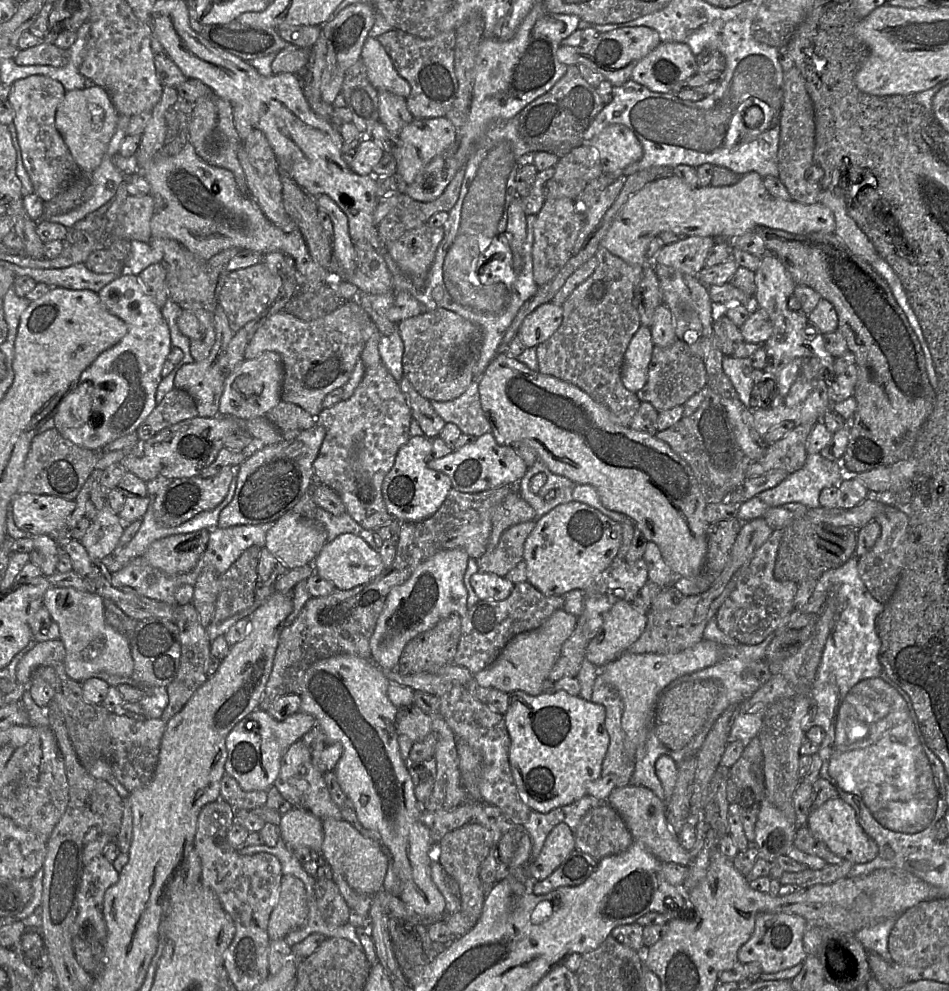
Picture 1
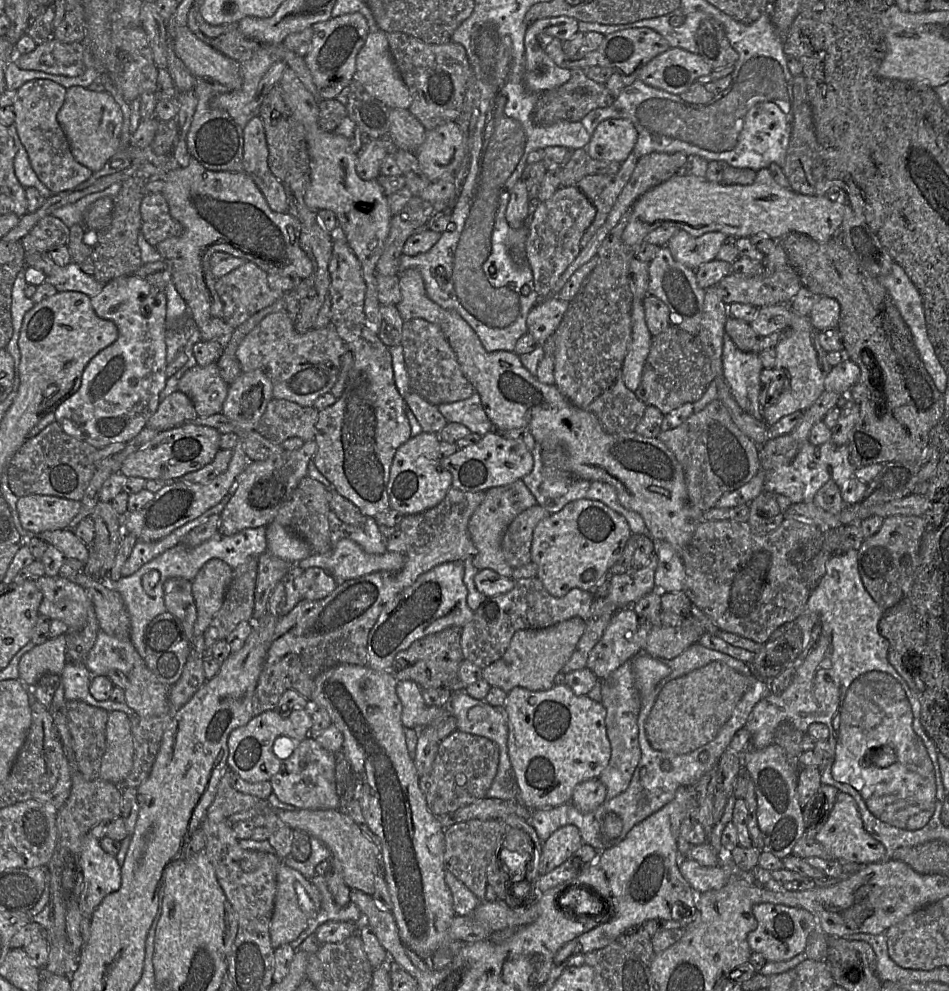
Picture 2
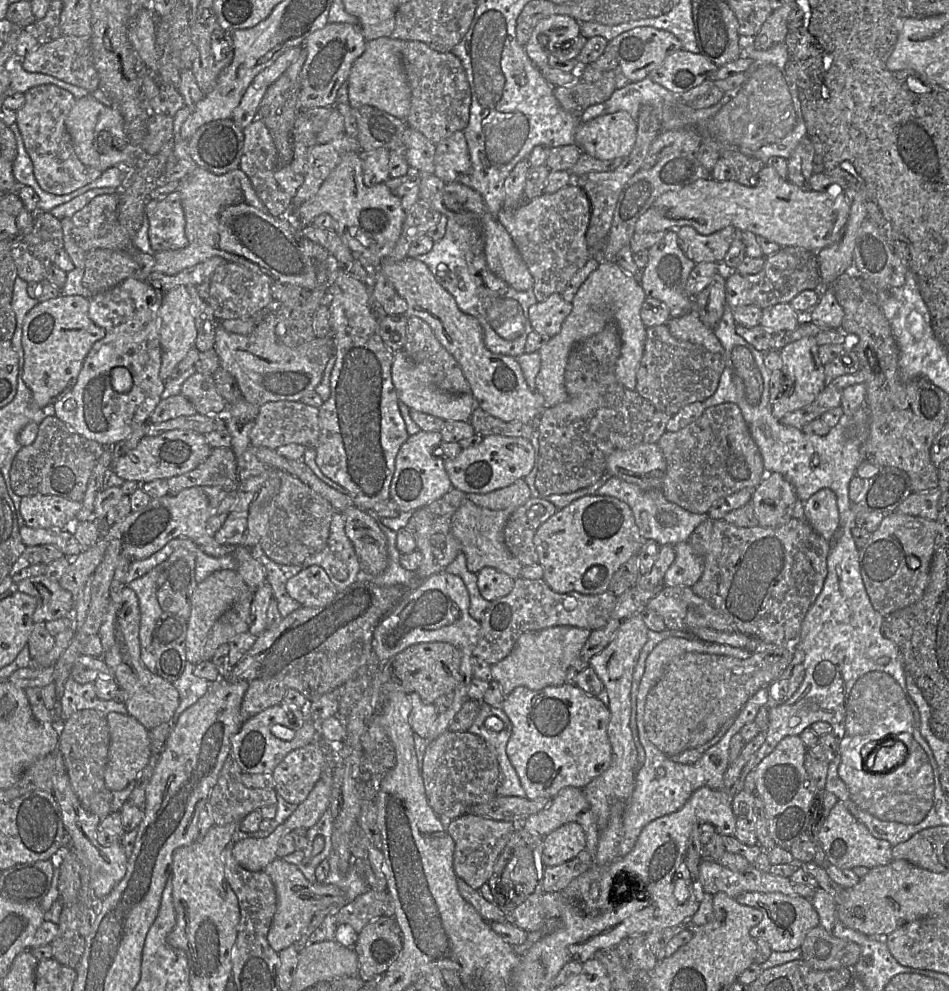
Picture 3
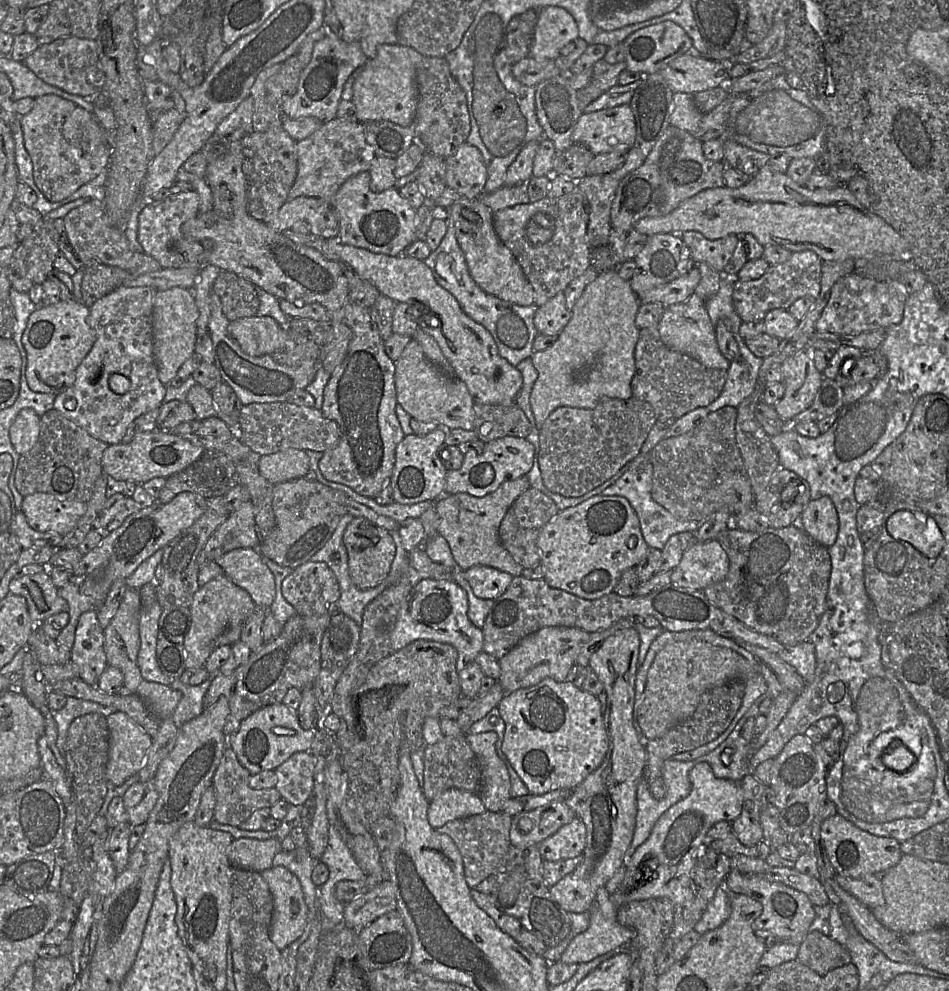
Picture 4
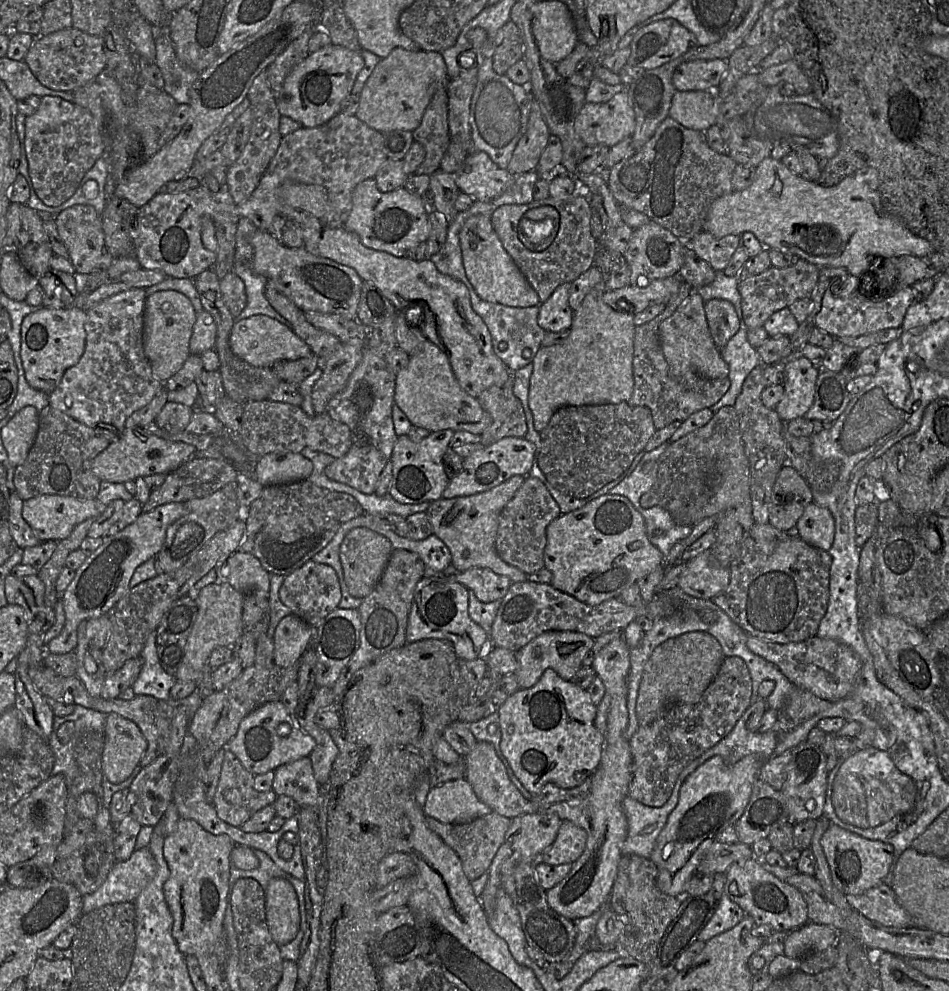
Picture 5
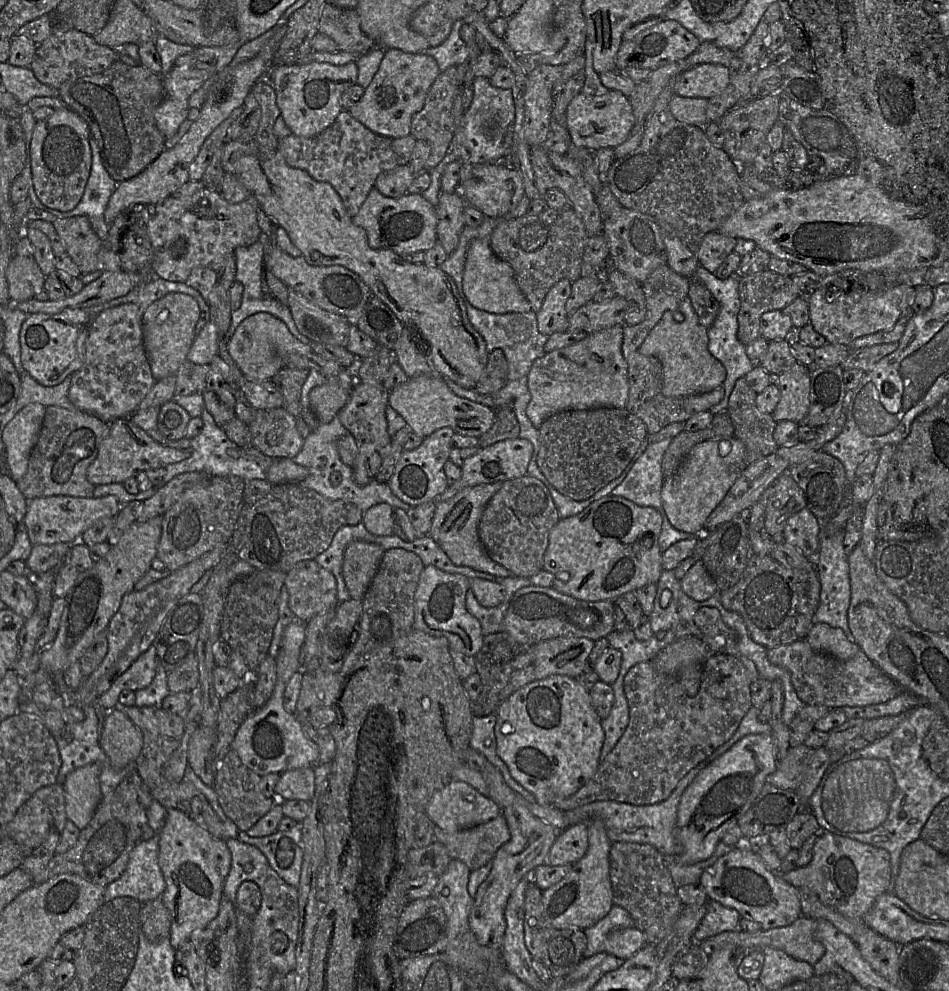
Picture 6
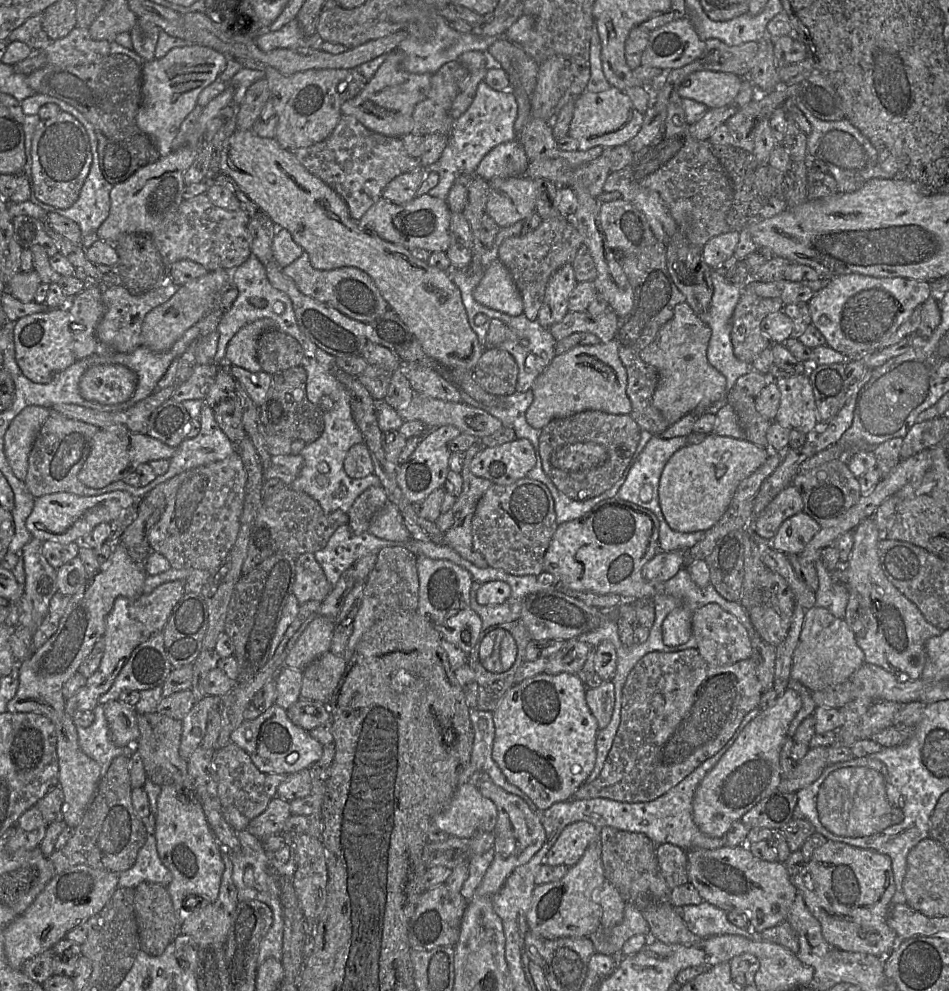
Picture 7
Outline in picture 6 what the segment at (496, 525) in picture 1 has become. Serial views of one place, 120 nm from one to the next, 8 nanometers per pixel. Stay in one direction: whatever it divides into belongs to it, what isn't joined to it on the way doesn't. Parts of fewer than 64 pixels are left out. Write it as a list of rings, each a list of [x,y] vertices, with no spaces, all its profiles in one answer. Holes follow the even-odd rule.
[[[503,482],[479,484],[460,490],[448,500],[438,499],[429,536],[442,548],[457,566],[467,566],[489,573],[495,577],[508,577],[511,573],[493,561],[484,549],[478,534],[478,525],[483,510],[492,496],[500,490]]]

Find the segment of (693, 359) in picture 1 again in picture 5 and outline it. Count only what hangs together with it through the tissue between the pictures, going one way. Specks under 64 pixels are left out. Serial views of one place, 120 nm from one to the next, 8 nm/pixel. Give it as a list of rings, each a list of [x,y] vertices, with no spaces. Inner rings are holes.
[[[682,282],[680,289],[666,304],[662,313],[650,322],[635,327],[633,351],[632,395],[627,401],[631,406],[643,406],[650,409],[656,430],[662,429],[674,421],[685,421],[691,414],[716,404],[729,390],[730,380],[708,379],[695,372],[686,373],[679,377],[669,374],[668,364],[662,352],[658,328],[662,321],[668,318],[687,298],[696,292],[690,284]]]

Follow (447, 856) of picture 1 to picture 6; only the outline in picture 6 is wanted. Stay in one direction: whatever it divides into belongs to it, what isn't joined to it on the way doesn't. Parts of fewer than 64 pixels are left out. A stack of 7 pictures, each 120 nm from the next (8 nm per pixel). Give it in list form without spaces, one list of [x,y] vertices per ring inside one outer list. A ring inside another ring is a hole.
[[[499,814],[487,822],[455,832],[445,831],[435,825],[434,838],[446,847],[451,859],[464,862],[473,871],[493,859],[497,850],[510,839],[510,832],[505,817]]]

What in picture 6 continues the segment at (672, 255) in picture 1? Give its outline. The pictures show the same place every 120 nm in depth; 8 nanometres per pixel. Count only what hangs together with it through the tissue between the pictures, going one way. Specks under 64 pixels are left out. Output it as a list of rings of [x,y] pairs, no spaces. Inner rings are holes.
[[[718,230],[707,233],[697,253],[700,265],[714,273],[727,256],[734,251],[736,244],[737,238],[726,236]]]

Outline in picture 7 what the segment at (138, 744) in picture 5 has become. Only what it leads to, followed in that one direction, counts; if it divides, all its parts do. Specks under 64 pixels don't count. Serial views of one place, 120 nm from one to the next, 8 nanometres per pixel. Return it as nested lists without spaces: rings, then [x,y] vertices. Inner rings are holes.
[[[117,699],[104,704],[103,710],[111,741],[117,746],[134,745],[140,737],[135,707]]]

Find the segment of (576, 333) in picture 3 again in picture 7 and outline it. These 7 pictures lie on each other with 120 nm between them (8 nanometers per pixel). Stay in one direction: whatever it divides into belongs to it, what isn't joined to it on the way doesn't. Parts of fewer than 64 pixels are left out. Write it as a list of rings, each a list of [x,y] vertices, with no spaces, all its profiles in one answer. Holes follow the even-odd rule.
[[[615,340],[597,345],[576,346],[556,355],[534,381],[531,389],[534,399],[526,412],[527,422],[535,429],[543,429],[556,418],[583,411],[628,415],[632,411],[632,405],[626,393],[627,384],[627,371],[619,358]]]

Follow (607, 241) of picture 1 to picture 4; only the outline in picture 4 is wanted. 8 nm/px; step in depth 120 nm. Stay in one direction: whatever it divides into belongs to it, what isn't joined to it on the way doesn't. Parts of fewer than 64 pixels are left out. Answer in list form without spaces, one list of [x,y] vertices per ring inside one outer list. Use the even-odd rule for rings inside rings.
[[[767,163],[746,184],[738,188],[728,186],[708,188],[684,200],[671,213],[660,217],[643,217],[634,226],[648,236],[658,233],[682,233],[693,230],[714,240],[730,234],[743,236],[751,233],[763,246],[781,245],[792,252],[811,250],[822,261],[842,261],[852,258],[866,261],[876,256],[907,256],[908,243],[880,216],[865,208],[846,184],[835,188],[809,189],[794,182],[786,173],[772,169]]]

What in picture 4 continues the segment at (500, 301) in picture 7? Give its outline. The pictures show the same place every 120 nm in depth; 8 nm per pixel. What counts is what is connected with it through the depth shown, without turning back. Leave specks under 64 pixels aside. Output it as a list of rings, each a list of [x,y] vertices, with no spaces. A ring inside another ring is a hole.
[[[461,196],[445,213],[454,224],[456,239],[461,247],[469,273],[486,293],[520,306],[534,304],[534,289],[512,252],[502,243],[494,229],[493,211],[478,198]]]

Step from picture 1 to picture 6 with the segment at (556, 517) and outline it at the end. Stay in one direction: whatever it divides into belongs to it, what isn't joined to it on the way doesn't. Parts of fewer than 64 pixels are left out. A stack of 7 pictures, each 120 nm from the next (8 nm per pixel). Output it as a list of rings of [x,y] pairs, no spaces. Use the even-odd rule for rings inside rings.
[[[605,496],[579,514],[559,519],[549,533],[543,569],[554,575],[552,587],[562,594],[584,601],[614,601],[627,592],[659,581],[663,572],[658,543],[661,529],[662,517],[655,508],[640,507],[621,496]]]

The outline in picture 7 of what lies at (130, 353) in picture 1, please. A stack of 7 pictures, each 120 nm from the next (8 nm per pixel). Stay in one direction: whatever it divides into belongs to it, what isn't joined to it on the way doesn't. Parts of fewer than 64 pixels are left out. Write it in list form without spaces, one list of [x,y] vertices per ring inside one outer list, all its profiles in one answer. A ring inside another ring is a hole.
[[[97,364],[89,367],[81,376],[81,396],[104,405],[120,404],[129,400],[135,392],[137,375],[121,364]]]

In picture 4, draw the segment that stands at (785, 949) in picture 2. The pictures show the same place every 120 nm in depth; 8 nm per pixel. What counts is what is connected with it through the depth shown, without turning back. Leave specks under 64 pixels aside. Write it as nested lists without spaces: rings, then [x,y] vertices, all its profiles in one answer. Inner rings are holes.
[[[736,868],[730,870],[723,882],[724,890],[730,897],[746,895],[762,905],[761,915],[753,922],[752,928],[771,931],[780,942],[799,945],[809,933],[809,928],[815,918],[814,906],[801,891],[788,887],[779,882],[770,882],[755,874],[744,874]]]

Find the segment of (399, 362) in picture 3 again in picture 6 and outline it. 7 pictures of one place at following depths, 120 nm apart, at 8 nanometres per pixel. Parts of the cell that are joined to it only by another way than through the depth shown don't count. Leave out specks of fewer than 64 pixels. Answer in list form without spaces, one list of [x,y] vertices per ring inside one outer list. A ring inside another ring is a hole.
[[[421,375],[409,378],[389,392],[389,405],[400,414],[415,434],[427,437],[438,429],[449,427],[460,435],[480,437],[495,422],[495,410],[455,395],[444,378]]]

